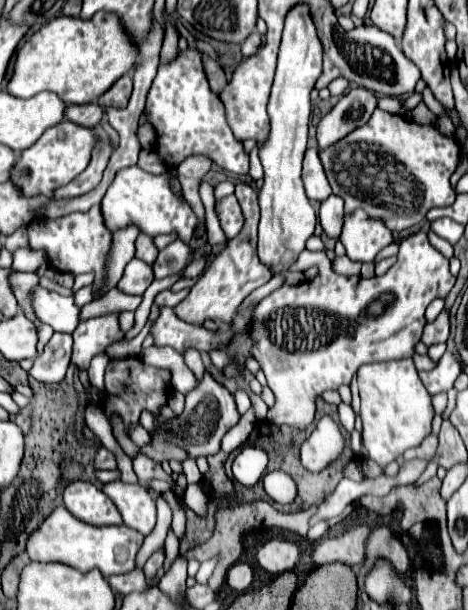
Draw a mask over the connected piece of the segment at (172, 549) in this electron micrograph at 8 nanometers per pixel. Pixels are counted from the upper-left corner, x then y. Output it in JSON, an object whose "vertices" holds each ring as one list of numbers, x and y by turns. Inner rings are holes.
{"vertices":[[169,533,167,541,165,541,165,553,167,553,167,557,165,557,163,569,165,569,165,571,169,571,169,569,171,569,171,565,173,565,173,561,175,561,175,557,179,555,179,543,177,543,177,539,173,537,173,533]]}

